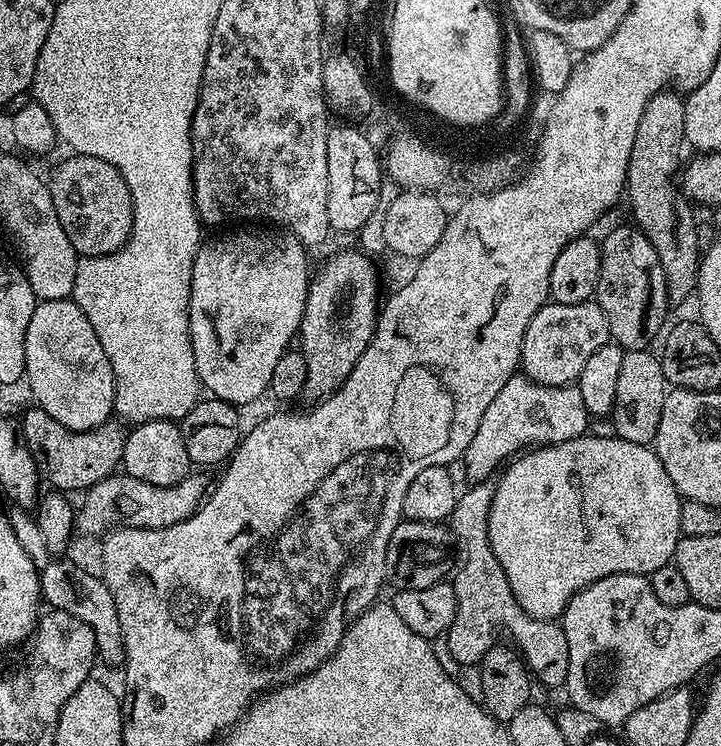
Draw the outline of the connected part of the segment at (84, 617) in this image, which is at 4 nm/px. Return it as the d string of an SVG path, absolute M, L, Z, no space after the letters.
M68 558L52 560L47 567L41 569L40 573L40 589L43 601L46 604L49 603L48 606L51 609L68 613L95 630L96 653L102 662L104 660L116 667L123 665L125 656L124 635L121 630L121 622L118 619L117 606L103 577L68 561Z

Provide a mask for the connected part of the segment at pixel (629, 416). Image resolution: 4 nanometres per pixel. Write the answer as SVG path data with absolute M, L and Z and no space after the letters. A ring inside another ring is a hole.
M628 350L622 358L622 370L618 374L618 394L614 394L614 407L610 423L619 439L634 446L648 446L658 434L658 418L662 418L662 402L666 395L666 381L662 366L648 350Z

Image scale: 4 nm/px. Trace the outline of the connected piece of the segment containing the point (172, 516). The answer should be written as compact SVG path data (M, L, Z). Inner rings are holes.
M192 470L174 486L154 486L127 474L113 474L83 493L75 527L88 536L103 537L113 526L122 528L169 528L196 513L210 491L203 471Z

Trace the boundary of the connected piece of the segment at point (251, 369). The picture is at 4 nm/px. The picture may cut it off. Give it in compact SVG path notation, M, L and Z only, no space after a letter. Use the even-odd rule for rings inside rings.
M268 230L272 232L232 232L229 236L224 236L221 240L212 240L201 243L198 254L194 258L194 270L192 271L192 289L190 290L190 306L188 307L188 329L192 335L192 349L194 350L194 362L200 375L201 385L208 388L213 397L218 400L225 400L227 404L243 406L252 404L260 395L268 392L270 374L274 374L274 366L278 363L278 358L289 351L288 344L297 339L304 313L304 303L308 293L308 282L310 279L310 267L308 268L308 256L305 245L293 236L291 232L283 230Z

